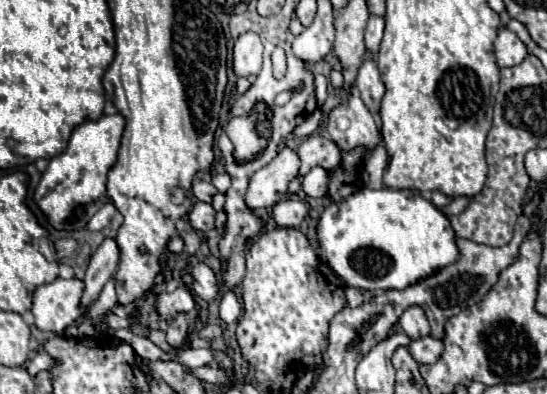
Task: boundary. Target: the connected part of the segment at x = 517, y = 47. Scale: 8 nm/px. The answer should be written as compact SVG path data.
M500 28L498 38L494 42L494 52L496 52L498 66L510 68L510 66L520 64L526 58L528 48L524 46L524 42L514 32L510 32L508 28Z

